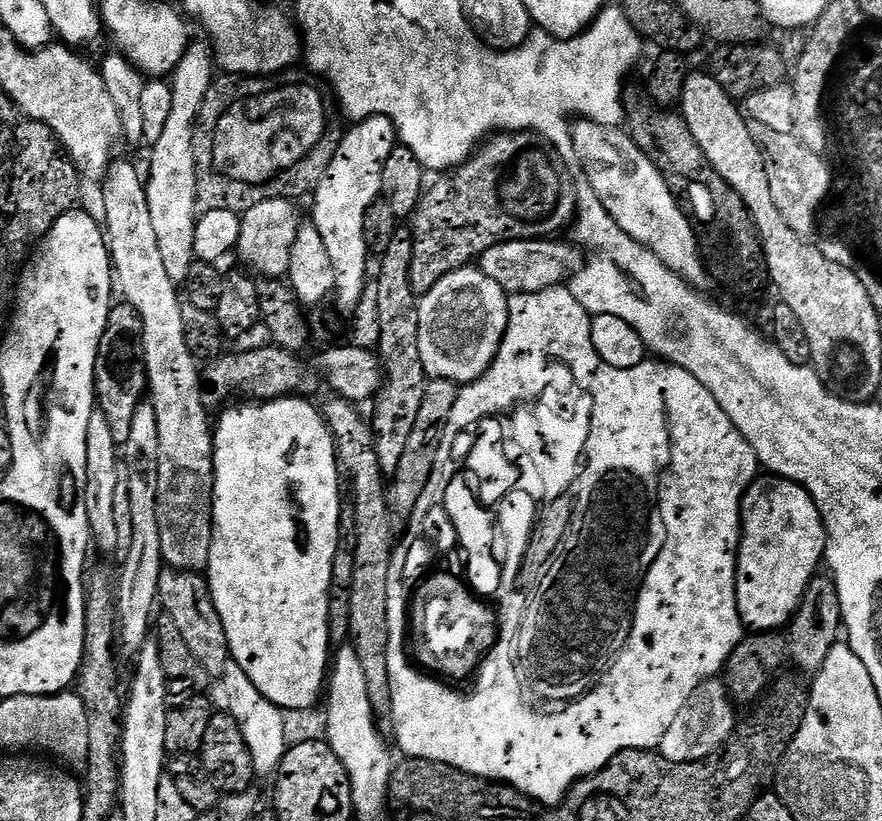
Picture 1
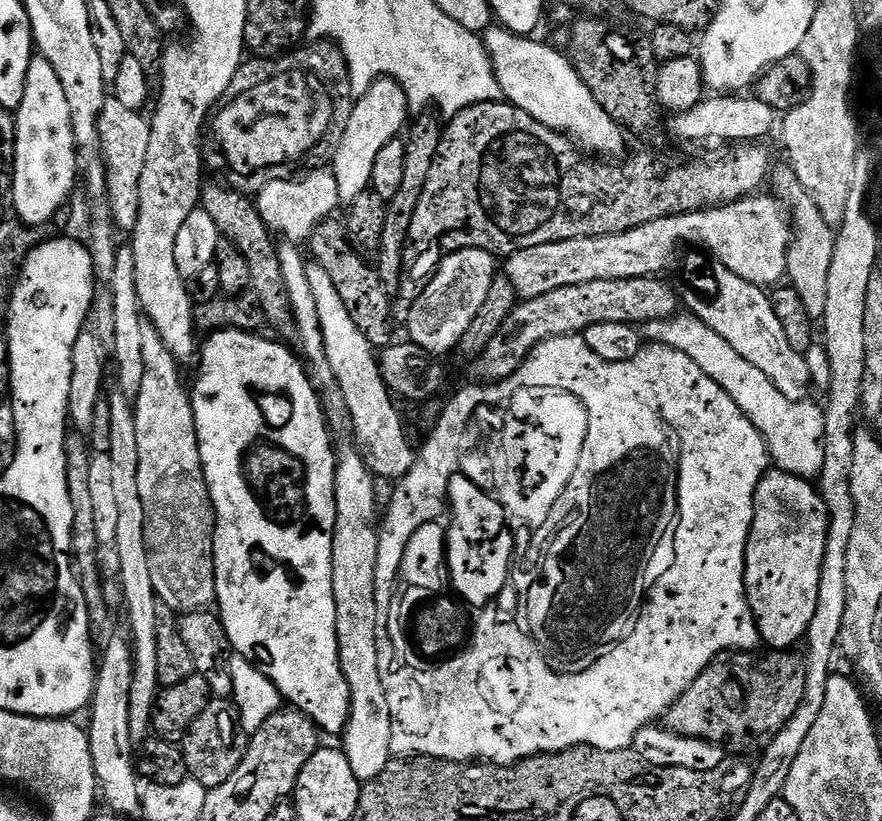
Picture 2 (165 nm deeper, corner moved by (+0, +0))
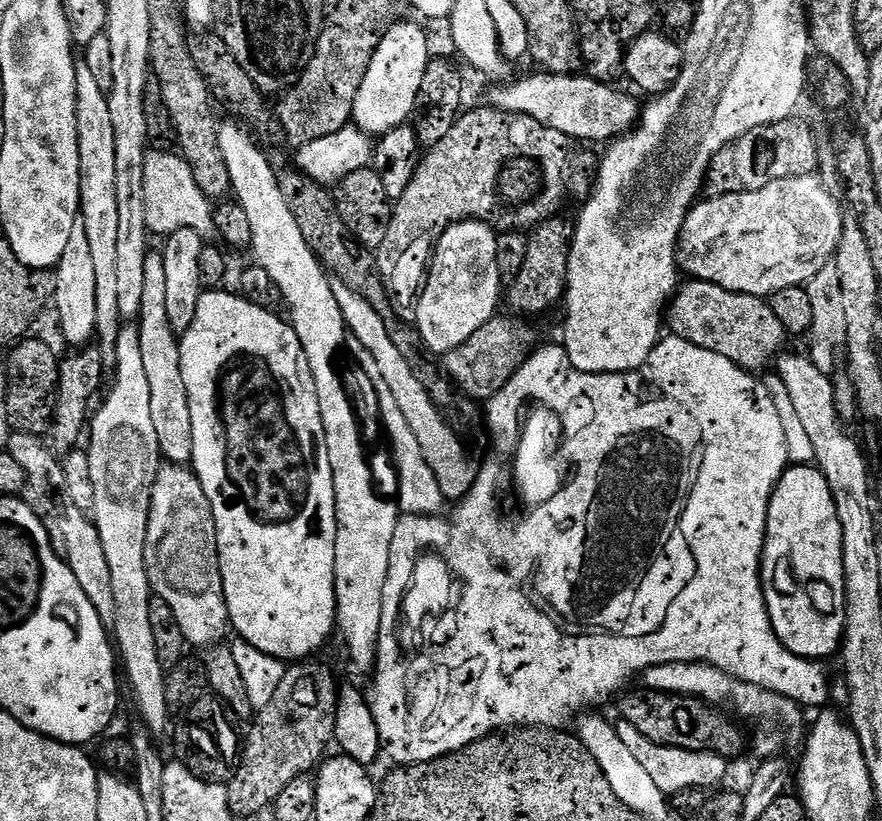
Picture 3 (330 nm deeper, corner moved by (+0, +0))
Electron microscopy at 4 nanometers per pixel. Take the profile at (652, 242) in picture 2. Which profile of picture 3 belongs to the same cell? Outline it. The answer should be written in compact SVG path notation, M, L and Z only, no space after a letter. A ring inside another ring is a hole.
M816 174L811 176L791 176L790 178L782 178L778 182L770 182L770 186L762 186L762 190L750 190L749 192L726 194L725 196L712 196L707 198L708 200L701 199L693 204L691 210L689 210L688 217L684 219L684 225L680 231L680 247L676 249L676 258L681 273L687 274L693 280L714 282L714 286L722 286L722 290L730 290L738 294L750 294L751 296L761 298L771 297L772 293L778 290L799 288L807 285L808 280L814 278L814 274L818 274L818 270L822 270L822 266L833 263L838 250L838 242L844 233L844 225L846 223L846 217L844 217L845 209L842 207L838 196L838 201L836 201L835 194L827 187L831 188Z

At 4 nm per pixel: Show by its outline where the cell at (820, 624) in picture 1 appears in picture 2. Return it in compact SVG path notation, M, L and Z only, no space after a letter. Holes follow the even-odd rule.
M733 650L718 654L705 666L702 674L698 674L698 678L694 678L694 682L684 691L682 698L678 698L674 702L674 706L670 706L668 711L664 713L662 717L663 723L669 732L676 732L679 736L693 736L699 740L708 740L711 744L721 745L729 753L739 754L744 758L755 757L757 754L763 752L766 746L770 746L770 742L774 742L778 730L782 730L782 726L786 726L786 722L790 722L790 718L794 718L798 706L802 706L802 694L806 694L807 663L803 655L795 656L796 654L792 650L753 650L751 652L737 652Z

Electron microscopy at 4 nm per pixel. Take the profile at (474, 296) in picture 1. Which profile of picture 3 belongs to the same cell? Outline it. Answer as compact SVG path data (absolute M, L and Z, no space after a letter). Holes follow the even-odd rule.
M461 220L452 224L440 235L440 240L432 254L430 267L426 273L426 283L420 290L420 301L416 304L414 327L424 339L424 346L437 354L447 354L462 342L470 338L486 322L497 315L499 304L502 304L502 285L497 261L497 229L482 223L480 220Z

